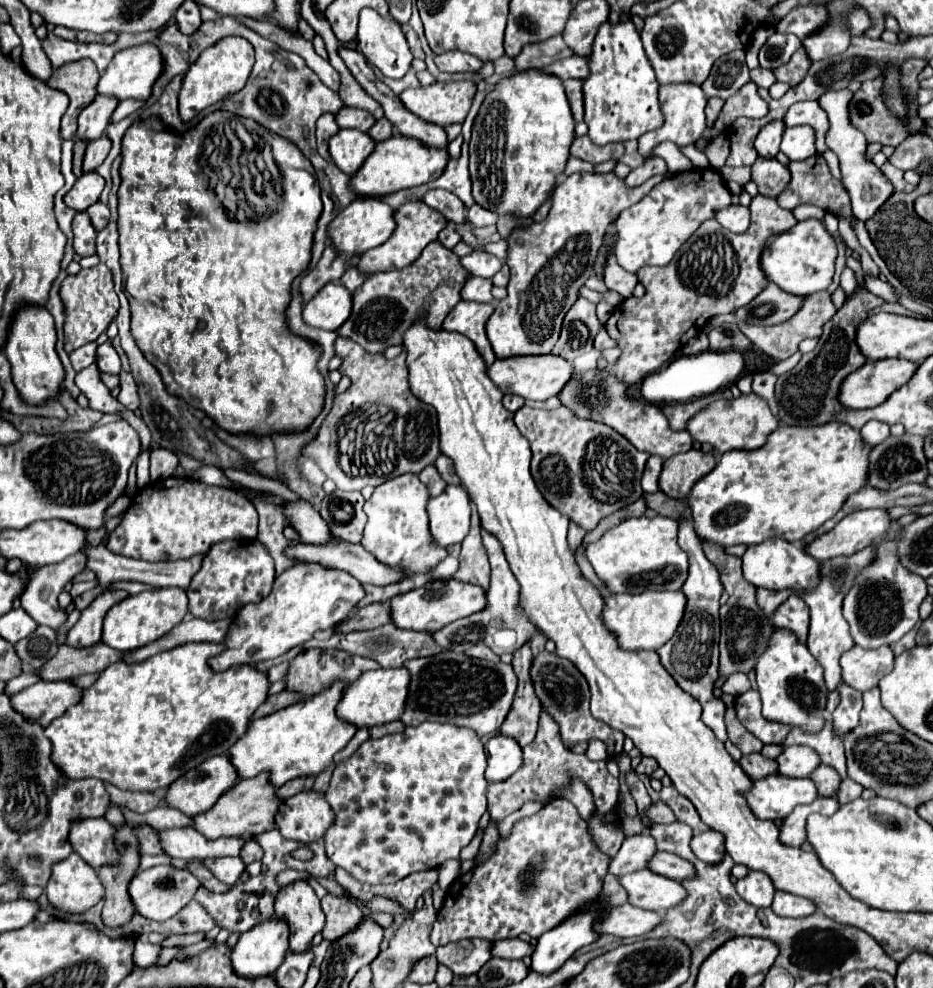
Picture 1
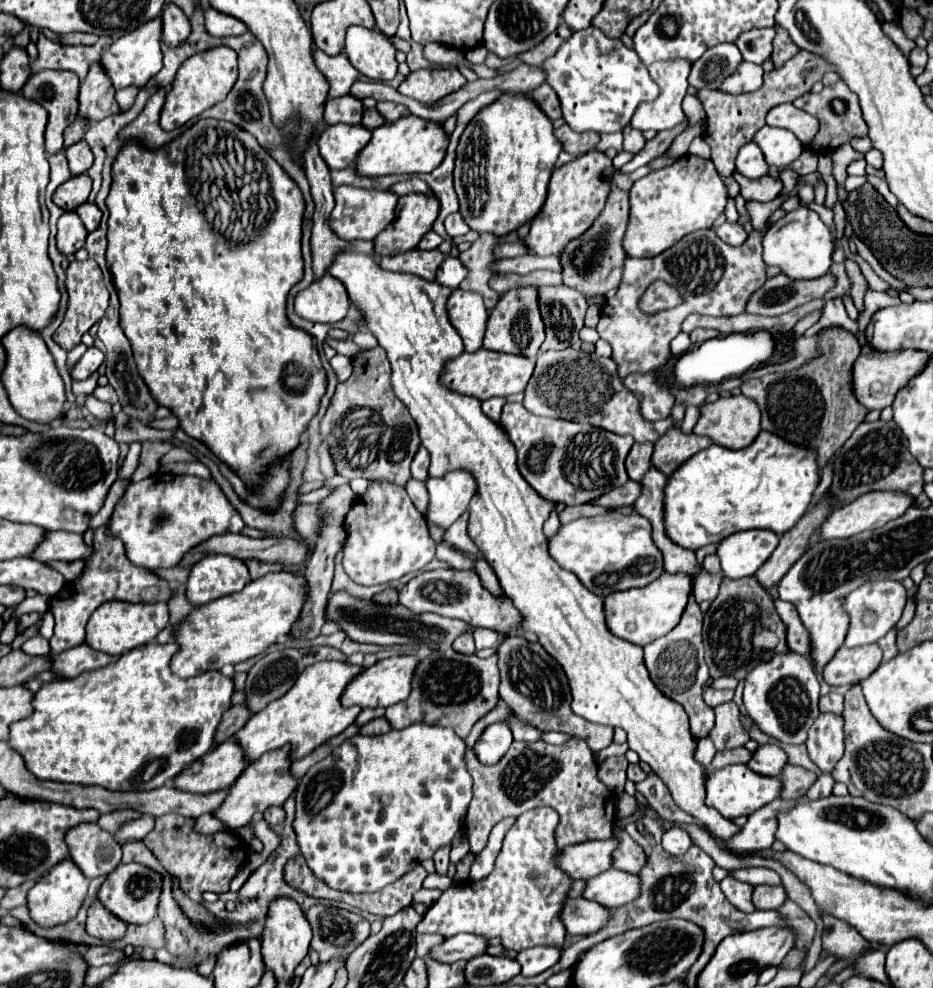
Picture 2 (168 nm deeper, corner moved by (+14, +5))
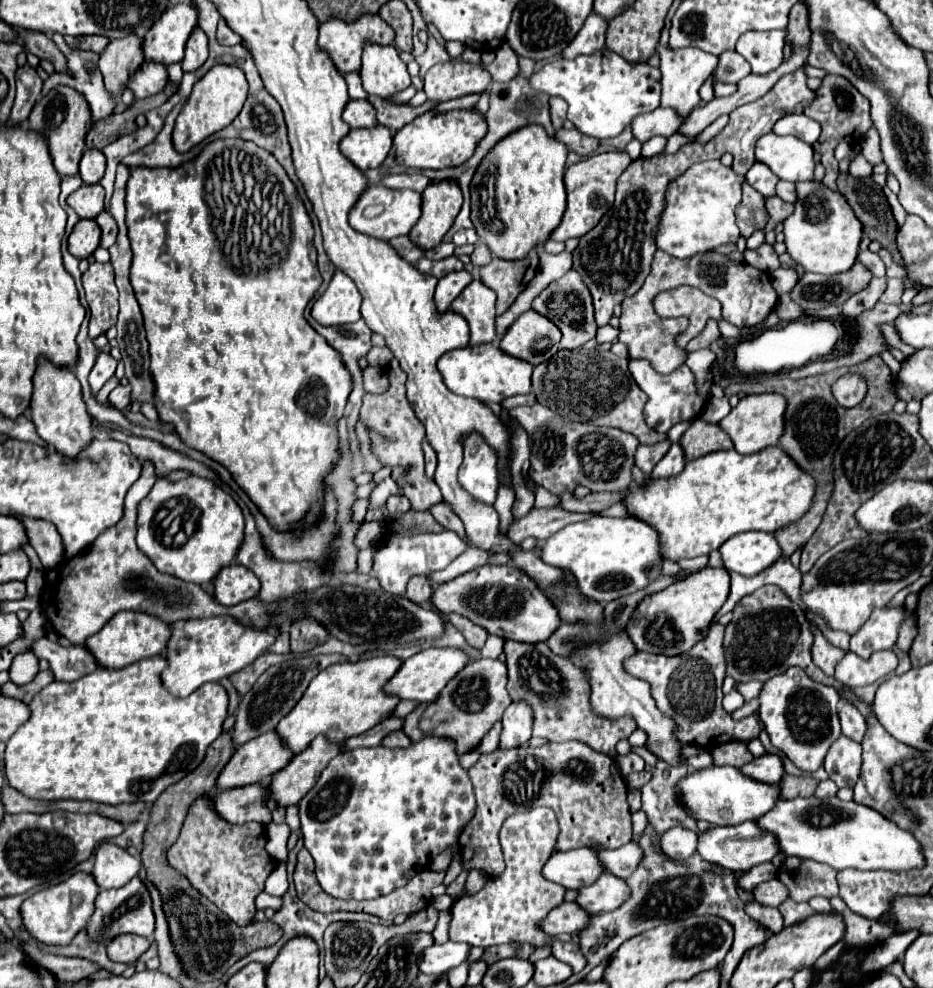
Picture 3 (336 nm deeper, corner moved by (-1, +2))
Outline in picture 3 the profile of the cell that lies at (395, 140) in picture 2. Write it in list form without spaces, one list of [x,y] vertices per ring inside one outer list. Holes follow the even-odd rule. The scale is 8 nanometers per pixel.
[[[430,110],[394,134],[394,156],[398,164],[408,168],[418,170],[452,168],[464,164],[472,156],[478,140],[484,134],[486,122],[484,116],[480,116],[476,110],[452,110],[444,114]]]

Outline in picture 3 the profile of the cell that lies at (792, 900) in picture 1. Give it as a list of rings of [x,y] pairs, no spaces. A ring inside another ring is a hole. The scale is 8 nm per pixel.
[[[774,878],[774,880],[762,882],[760,886],[756,886],[754,898],[764,906],[778,908],[788,898],[788,888],[784,888],[784,884],[780,884],[780,880]]]

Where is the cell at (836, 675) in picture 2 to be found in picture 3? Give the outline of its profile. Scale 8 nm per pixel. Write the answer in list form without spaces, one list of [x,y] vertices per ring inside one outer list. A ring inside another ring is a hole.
[[[892,650],[874,652],[868,660],[856,656],[854,652],[846,652],[846,656],[836,666],[834,678],[848,688],[866,686],[894,672],[896,666],[898,666],[898,658]]]

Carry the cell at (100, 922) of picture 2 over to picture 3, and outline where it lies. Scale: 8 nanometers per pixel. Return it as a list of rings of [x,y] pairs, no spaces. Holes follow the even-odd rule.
[[[124,934],[124,936],[116,936],[116,940],[110,940],[106,948],[108,948],[110,960],[116,960],[116,962],[134,962],[134,960],[140,958],[140,954],[148,946],[150,946],[148,938]]]

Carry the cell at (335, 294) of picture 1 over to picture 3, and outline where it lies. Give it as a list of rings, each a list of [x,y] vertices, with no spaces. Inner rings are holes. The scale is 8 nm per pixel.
[[[336,272],[326,292],[316,298],[312,306],[312,318],[322,326],[342,326],[358,322],[362,296],[352,278],[344,272]]]

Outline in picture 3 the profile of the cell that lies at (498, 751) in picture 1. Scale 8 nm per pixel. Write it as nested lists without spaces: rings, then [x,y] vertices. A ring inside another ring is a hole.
[[[512,702],[502,718],[500,748],[510,750],[526,744],[532,736],[532,710],[526,702]]]

